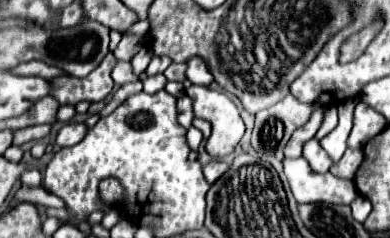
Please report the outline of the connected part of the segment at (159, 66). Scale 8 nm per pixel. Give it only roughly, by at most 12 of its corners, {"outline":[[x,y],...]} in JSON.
{"outline":[[167,56],[153,58],[147,66],[147,74],[165,72],[171,64]]}

